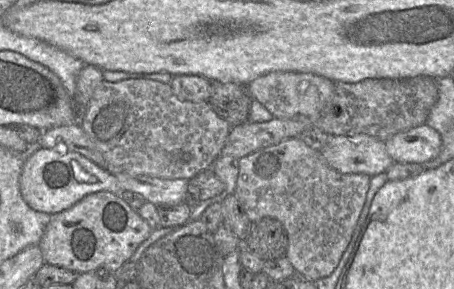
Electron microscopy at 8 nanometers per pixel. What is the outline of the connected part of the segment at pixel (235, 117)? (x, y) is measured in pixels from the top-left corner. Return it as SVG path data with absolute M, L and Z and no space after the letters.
M211 82L209 105L231 127L249 119L252 98L246 85L234 82Z

